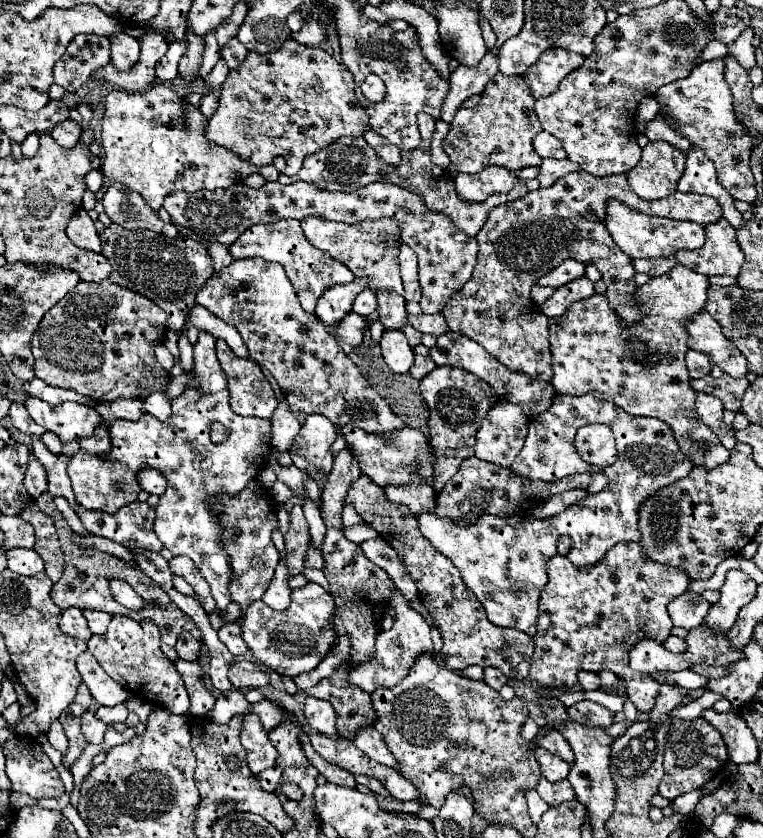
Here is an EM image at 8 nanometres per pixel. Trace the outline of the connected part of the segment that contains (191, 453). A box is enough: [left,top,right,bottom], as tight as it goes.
[67,332,273,612]

